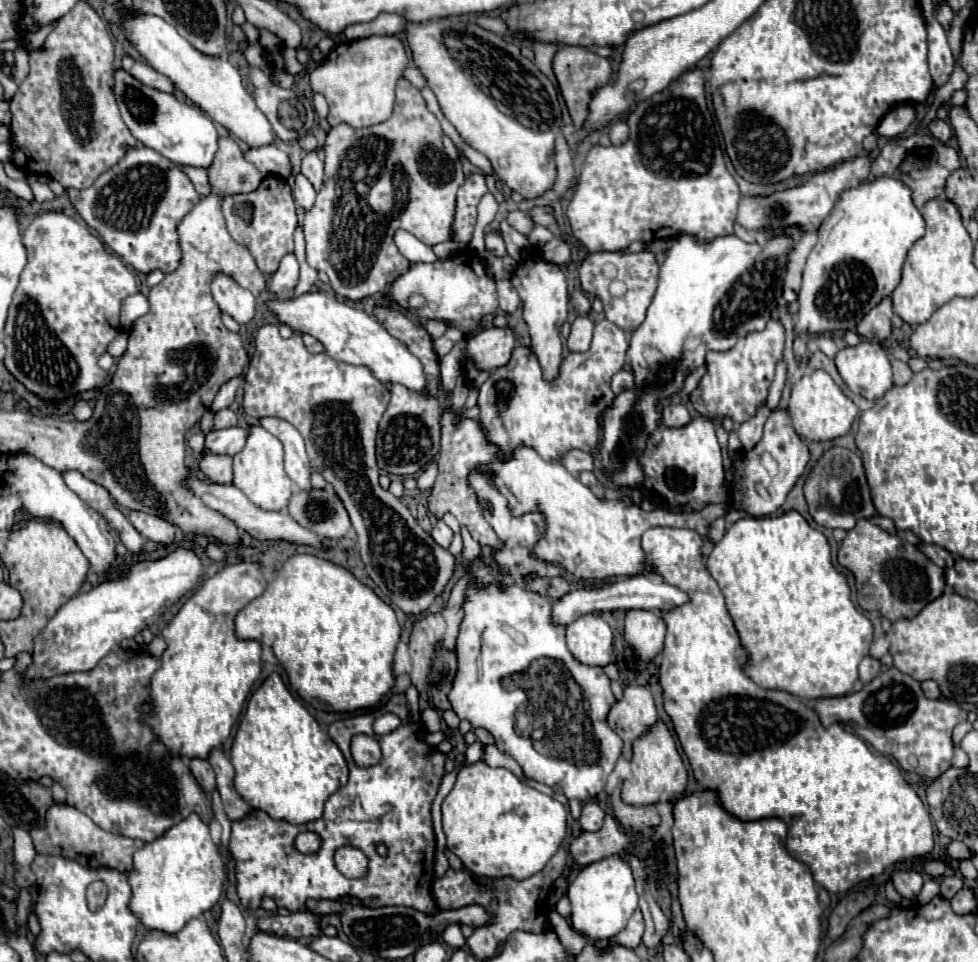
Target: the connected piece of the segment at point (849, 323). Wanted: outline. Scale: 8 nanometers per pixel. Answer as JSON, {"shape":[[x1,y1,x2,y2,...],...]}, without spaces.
{"shape":[[879,177,865,181,855,189,841,193,831,215,819,227,819,239,807,257,803,269,803,285,799,291,799,313,795,317,795,355,801,359,807,355,807,333,817,335,825,331,843,333,855,331,855,325,871,311,883,297,889,297,899,285,901,267,911,245,925,235,925,221,911,199,911,191,897,179]]}

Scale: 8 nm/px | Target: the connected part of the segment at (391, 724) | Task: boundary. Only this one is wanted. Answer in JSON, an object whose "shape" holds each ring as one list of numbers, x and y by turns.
{"shape":[[386,713,377,717,373,724,373,730,375,734,381,736,394,731,397,727,399,727,403,723,402,720,400,719,397,720,391,721,390,713]]}

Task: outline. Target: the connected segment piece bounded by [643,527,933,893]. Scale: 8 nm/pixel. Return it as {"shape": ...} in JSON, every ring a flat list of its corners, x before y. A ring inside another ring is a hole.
{"shape":[[653,527,649,531,643,533,643,551,647,555,647,561,653,565,651,571,647,573,657,573,663,577,665,583,673,585,673,587,679,587,681,591,685,591,691,601,685,603,683,607,677,607,669,613,665,613,665,623,667,623,667,635,665,635,665,649,663,649,663,657,661,657,661,671,659,671,659,683,663,687,663,699,665,699,665,711,667,715,671,717,673,725,675,725,675,733,683,745,683,751,685,755,689,757,689,763,691,763,691,769,693,769,693,775,697,779,697,783,703,787,703,789,715,789,719,793,719,801,721,805,735,817,743,819,743,821,755,821,755,819,765,819,765,817,779,817,787,823,789,827,789,833,787,833,787,853,809,865,811,873,813,873,813,879,823,887,827,889,829,893,847,893,851,891,859,881,863,879,871,879,879,873,883,873,887,867,895,865,895,863,901,863,905,859,911,859,911,857,921,857,921,855,927,855,933,851,933,823,931,823,931,817,929,817,929,811,925,809,925,805,921,803,919,795,911,789,911,785,903,779,899,767,887,759,885,755,879,755,879,753,871,753,871,749,867,747,867,743,853,735,853,733,847,733,839,723,833,723,831,727,823,727,819,723,819,717,817,713,813,711,813,707,801,699,797,699,795,695,787,693,787,691,779,691,779,689,761,689,747,673,745,673,745,663,747,663,747,649,743,647,741,639,739,639,739,633,733,625,733,619,731,615,727,613,727,607,725,607,725,599,723,599,723,593,721,589,717,587,715,579,709,575,707,567,705,567,705,559,701,557,699,553,699,547,701,547,701,537,691,531,691,529,673,529,673,527],[851,867,857,867,857,879,849,879,849,869]]}

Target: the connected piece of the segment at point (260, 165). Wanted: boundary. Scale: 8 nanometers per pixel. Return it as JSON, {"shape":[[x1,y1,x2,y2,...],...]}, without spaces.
{"shape":[[263,145,263,147,247,147,243,151,243,157,253,163,263,175,277,175,287,179,291,175,291,161,289,157,277,149,275,145]]}

